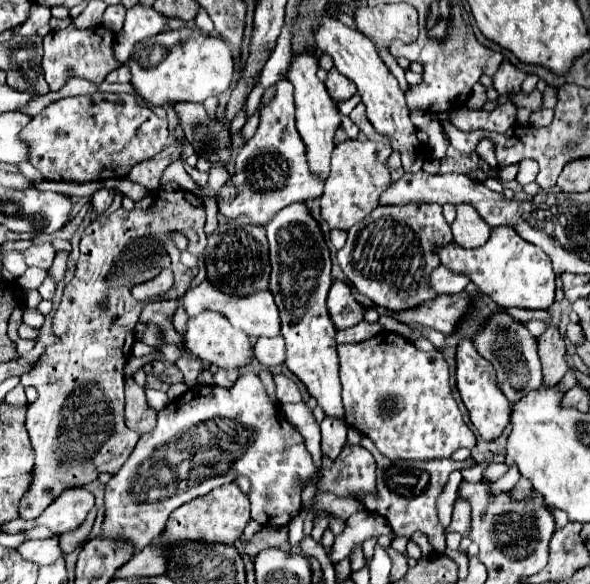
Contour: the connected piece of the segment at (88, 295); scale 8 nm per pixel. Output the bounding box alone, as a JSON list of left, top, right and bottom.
[20,189,206,519]

